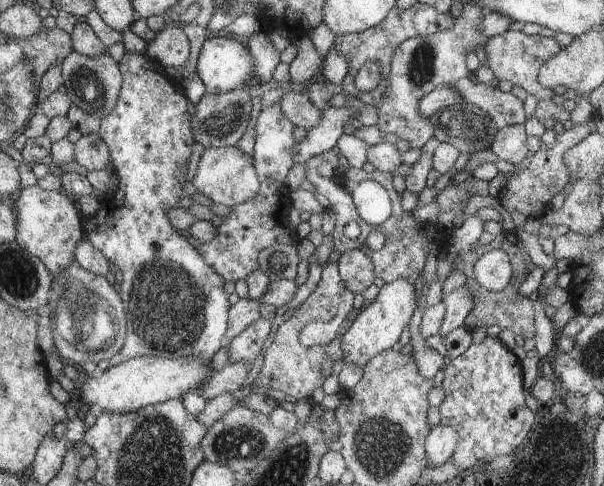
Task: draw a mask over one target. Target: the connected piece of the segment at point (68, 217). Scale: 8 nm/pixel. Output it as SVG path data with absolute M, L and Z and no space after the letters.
M38 185L22 188L16 202L18 212L18 245L36 256L50 272L52 278L62 274L74 264L75 251L85 238L80 223L80 213L65 191L46 190Z

